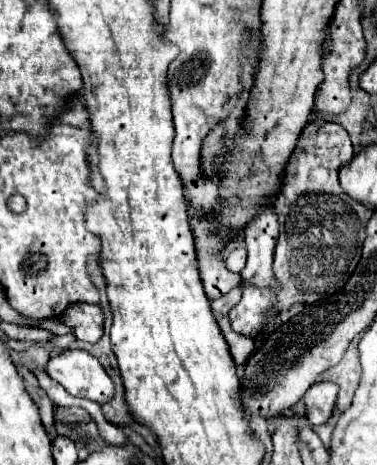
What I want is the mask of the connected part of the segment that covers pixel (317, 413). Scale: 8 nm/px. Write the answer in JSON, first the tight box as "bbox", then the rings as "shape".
{"bbox":[301,382,339,424],"shape":[[[317,382],[311,386],[311,390],[307,390],[307,394],[303,394],[301,402],[307,408],[309,424],[325,424],[331,418],[337,394],[339,386],[335,382]]]}

